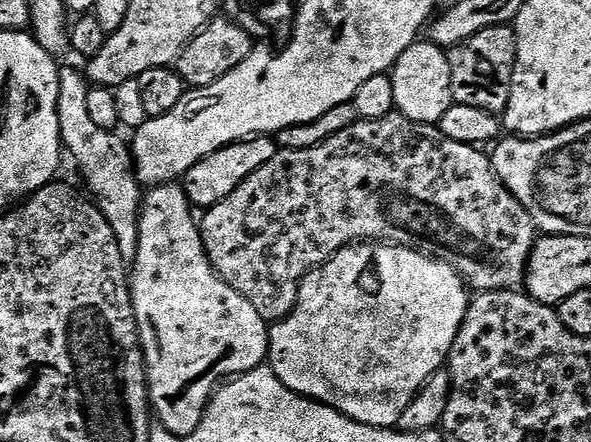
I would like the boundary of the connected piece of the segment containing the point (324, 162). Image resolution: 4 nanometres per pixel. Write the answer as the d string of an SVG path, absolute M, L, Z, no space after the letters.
M399 113L377 119L357 118L356 123L350 125L350 129L342 129L342 133L334 133L334 137L330 137L310 149L277 150L276 156L270 161L266 161L266 165L262 165L262 169L250 173L250 177L246 177L246 181L242 181L242 185L238 185L238 189L234 189L234 193L220 199L213 207L207 208L203 212L204 219L202 215L198 226L210 265L216 270L217 277L226 281L226 285L230 285L230 289L242 293L242 297L246 297L246 301L250 301L250 305L254 305L258 317L262 317L269 325L279 323L294 309L300 292L300 282L313 269L330 261L330 257L334 257L342 248L351 247L353 243L361 241L391 241L393 244L409 247L412 251L420 251L421 254L428 255L431 259L448 263L476 293L514 291L523 288L528 258L538 238L538 232L530 213L526 213L526 209L522 209L520 202L508 192L506 185L502 185L502 181L492 170L491 158L485 152L483 155L480 151L483 150L479 146L446 137L440 131L439 126L410 121L405 115Z

